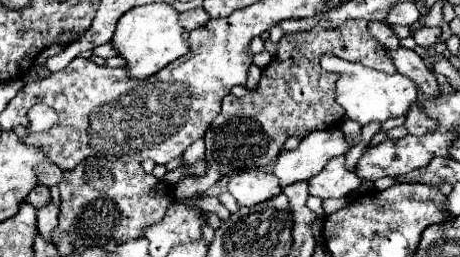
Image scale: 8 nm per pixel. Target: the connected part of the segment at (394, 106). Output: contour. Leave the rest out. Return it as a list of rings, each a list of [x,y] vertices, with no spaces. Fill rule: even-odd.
[[[326,55],[322,61],[322,67],[328,71],[336,71],[340,79],[336,81],[336,101],[346,109],[346,115],[360,123],[368,125],[374,121],[386,121],[390,117],[400,117],[410,109],[416,99],[418,99],[418,87],[410,77],[404,77],[400,73],[384,73],[384,71],[374,71],[372,67],[362,67],[358,63],[348,63],[338,57]]]

